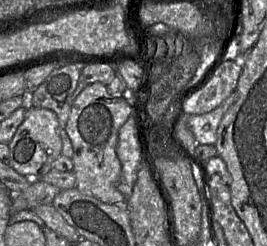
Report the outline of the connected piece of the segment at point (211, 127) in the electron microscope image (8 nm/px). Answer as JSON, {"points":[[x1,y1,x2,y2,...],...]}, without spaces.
{"points":[[235,91,211,112,187,116,187,124,199,145,215,145,219,124,236,99]]}

